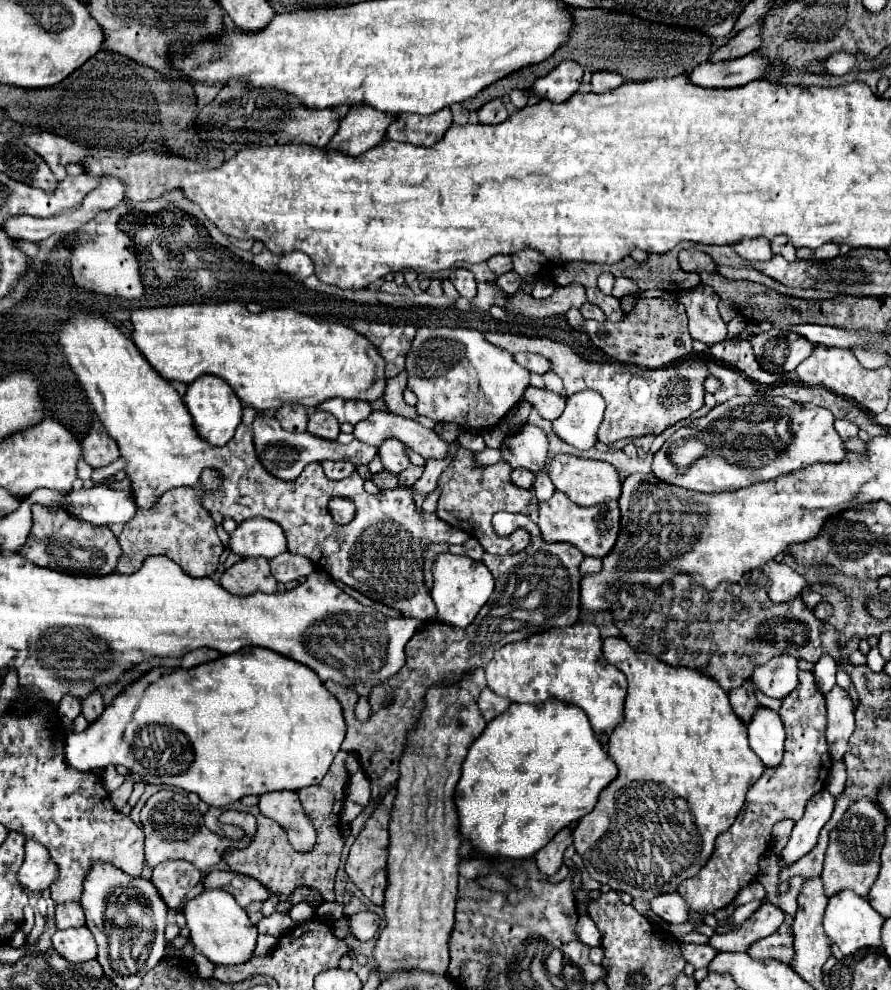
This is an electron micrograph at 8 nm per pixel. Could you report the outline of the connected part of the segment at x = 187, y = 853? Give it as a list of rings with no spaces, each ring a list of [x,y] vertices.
[[[162,790],[148,798],[148,804],[140,812],[144,834],[146,834],[146,864],[156,866],[164,860],[188,860],[198,870],[208,872],[214,864],[222,860],[224,850],[228,850],[228,840],[210,832],[204,826],[198,806],[188,802],[186,792]]]

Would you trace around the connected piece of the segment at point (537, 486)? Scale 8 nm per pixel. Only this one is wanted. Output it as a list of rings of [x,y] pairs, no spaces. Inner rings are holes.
[[[538,472],[538,474],[536,474],[533,490],[534,496],[536,496],[538,500],[548,500],[548,498],[554,494],[554,486],[552,486],[552,482],[550,482],[550,478],[548,478],[546,472]]]

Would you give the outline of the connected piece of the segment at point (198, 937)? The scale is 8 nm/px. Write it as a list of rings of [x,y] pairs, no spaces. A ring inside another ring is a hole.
[[[204,890],[198,898],[190,900],[184,908],[186,926],[190,928],[190,940],[198,952],[202,952],[212,964],[234,966],[244,964],[252,958],[256,948],[258,930],[250,922],[244,908],[238,906],[234,896],[222,890]]]

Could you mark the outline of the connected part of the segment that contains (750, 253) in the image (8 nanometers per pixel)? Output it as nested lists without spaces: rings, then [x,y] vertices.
[[[752,238],[752,240],[738,240],[738,244],[732,244],[738,256],[748,258],[748,260],[770,260],[772,250],[770,242],[762,238]]]

